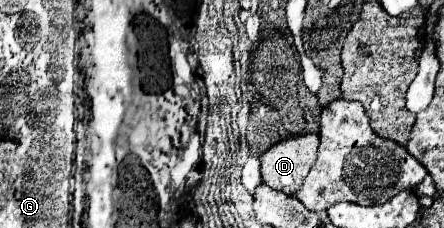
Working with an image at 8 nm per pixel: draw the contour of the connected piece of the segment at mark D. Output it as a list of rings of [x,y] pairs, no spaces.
[[[301,134],[279,142],[261,154],[261,178],[267,186],[293,194],[301,188],[313,162],[317,160],[319,136]]]

